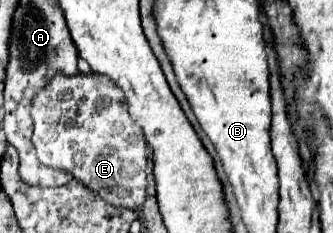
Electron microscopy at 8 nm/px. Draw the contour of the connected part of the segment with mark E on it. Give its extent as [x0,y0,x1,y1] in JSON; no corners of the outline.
[32,74,148,210]

